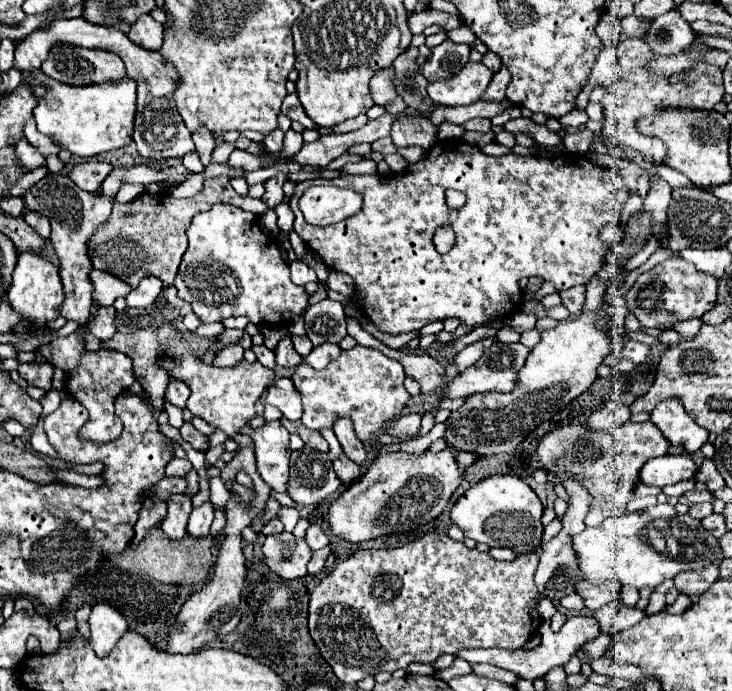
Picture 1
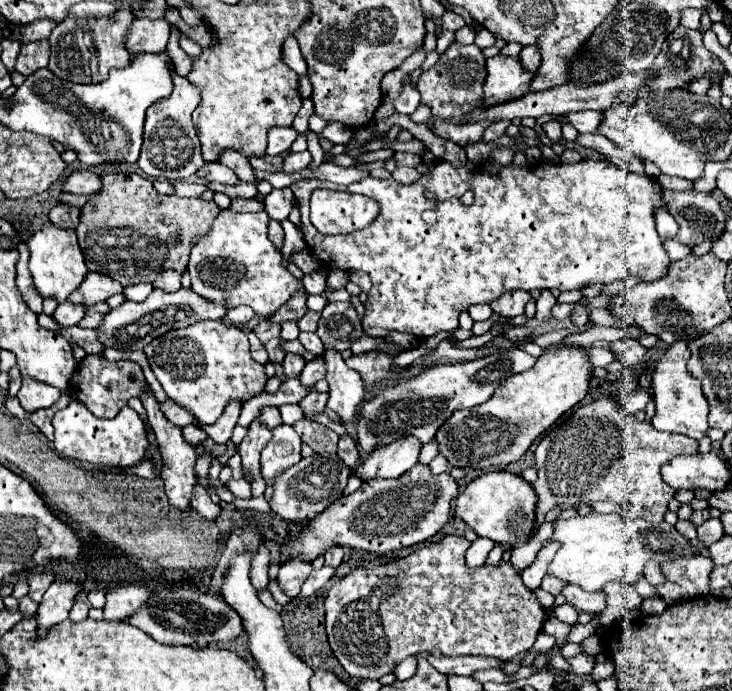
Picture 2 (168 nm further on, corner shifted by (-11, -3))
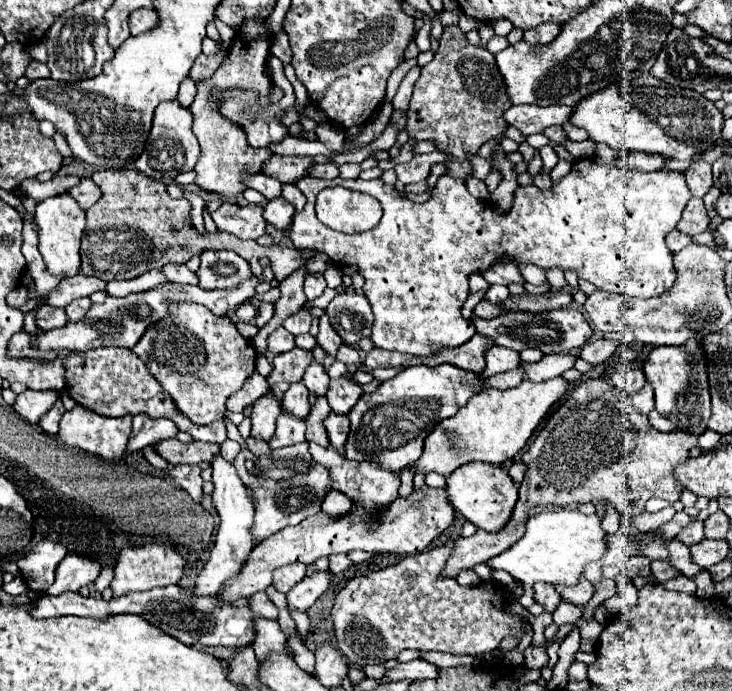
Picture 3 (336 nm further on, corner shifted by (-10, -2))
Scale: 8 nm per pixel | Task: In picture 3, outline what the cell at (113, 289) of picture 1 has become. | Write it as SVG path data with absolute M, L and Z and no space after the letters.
M77 273L75 277L63 279L55 291L47 295L47 303L53 307L65 307L71 301L79 297L89 297L95 291L103 291L107 287L105 281L99 281L97 277L87 277L83 273Z

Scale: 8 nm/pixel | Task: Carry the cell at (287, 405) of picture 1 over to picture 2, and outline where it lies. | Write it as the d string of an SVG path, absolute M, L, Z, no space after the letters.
M312 390L306 398L302 398L300 406L302 406L306 418L310 418L312 414L322 412L326 408L326 402L328 402L328 392L316 392L316 390Z

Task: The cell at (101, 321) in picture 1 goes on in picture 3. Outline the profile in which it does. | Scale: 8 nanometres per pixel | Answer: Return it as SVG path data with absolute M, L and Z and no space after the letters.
M83 297L79 301L73 301L71 305L67 305L65 311L67 311L69 321L79 321L87 313L87 307L91 307L91 299L87 299L87 297Z

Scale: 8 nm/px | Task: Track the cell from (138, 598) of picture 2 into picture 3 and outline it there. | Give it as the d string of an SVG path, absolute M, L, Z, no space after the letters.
M147 543L141 547L127 547L121 551L121 557L115 567L115 579L111 583L113 597L123 597L131 591L147 591L155 587L167 587L181 579L185 561L175 553L171 543Z

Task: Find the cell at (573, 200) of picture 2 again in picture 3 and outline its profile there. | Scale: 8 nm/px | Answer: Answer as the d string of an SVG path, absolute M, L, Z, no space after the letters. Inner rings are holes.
M587 157L587 159L577 159L573 165L581 165L581 171L579 169L571 169L561 181L553 183L549 189L539 189L537 185L519 185L513 193L513 205L507 213L499 213L491 201L479 201L475 199L467 189L465 189L465 183L459 181L459 179L451 179L447 175L443 175L437 185L435 185L435 191L433 191L433 197L427 201L427 203L413 203L411 199L407 197L401 197L399 191L393 187L393 185L387 185L383 183L383 179L371 179L371 181L363 181L363 179L351 179L351 181L345 181L345 179L317 179L317 177L301 177L295 185L303 191L303 195L307 197L307 205L301 213L297 213L293 217L293 227L291 227L291 243L297 247L297 249L315 249L315 251L321 251L325 255L329 255L337 265L343 265L343 267L351 267L355 265L357 267L357 273L365 279L365 285L363 285L363 291L365 291L365 297L369 299L371 303L371 309L373 309L373 315L375 315L375 323L371 327L371 341L381 347L381 349L395 349L395 351L401 351L401 353L409 353L409 355L421 355L421 357L427 357L431 353L431 347L433 345L445 345L445 347L457 347L457 345L463 345L465 341L469 341L475 331L469 333L469 327L471 323L467 323L463 317L461 317L461 305L465 303L467 299L467 287L469 287L469 277L473 273L485 273L489 271L495 263L499 261L509 261L509 263L515 263L515 265L527 265L527 263L533 263L541 269L561 269L561 271L575 271L579 279L585 279L589 283L593 283L597 289L601 291L609 291L609 293L627 293L631 297L657 297L661 293L665 293L673 281L675 281L675 267L673 267L673 255L671 251L667 249L665 245L665 235L675 229L675 225L679 223L681 219L681 213L687 205L687 201L691 199L691 191L687 187L687 181L685 181L685 173L681 171L635 171L635 169L619 169L619 167L611 167L611 165L605 165L599 161L599 157ZM333 185L341 185L341 187L349 187L353 191L361 191L361 193L367 193L367 195L373 195L375 199L379 199L381 207L383 207L383 219L379 221L379 225L371 231L365 231L365 233L357 233L357 235L345 235L345 233L337 233L325 225L321 225L315 217L315 211L313 211L313 205L315 205L315 197L321 189L327 187L333 187Z

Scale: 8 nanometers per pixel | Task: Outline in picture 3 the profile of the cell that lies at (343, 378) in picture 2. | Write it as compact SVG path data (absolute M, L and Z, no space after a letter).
M327 315L321 317L321 323L319 323L319 333L317 333L317 345L329 355L329 357L337 357L337 351L339 347L343 345L343 341L339 339L339 335L335 333L335 329L329 325L329 319Z

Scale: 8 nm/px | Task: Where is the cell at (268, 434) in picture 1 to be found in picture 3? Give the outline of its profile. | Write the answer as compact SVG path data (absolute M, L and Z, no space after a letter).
M249 437L245 443L247 443L247 447L249 447L249 451L251 451L253 455L271 457L271 447L269 447L267 441L257 441L257 439L251 439L251 437Z

